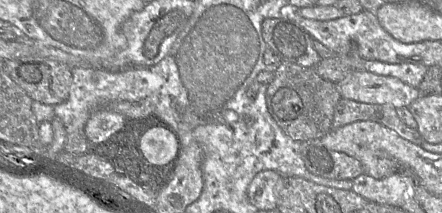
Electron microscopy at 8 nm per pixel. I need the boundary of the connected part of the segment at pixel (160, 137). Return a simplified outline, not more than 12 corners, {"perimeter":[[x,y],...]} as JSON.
{"perimeter":[[160,125],[141,136],[152,165],[167,166],[177,152],[176,134]]}

